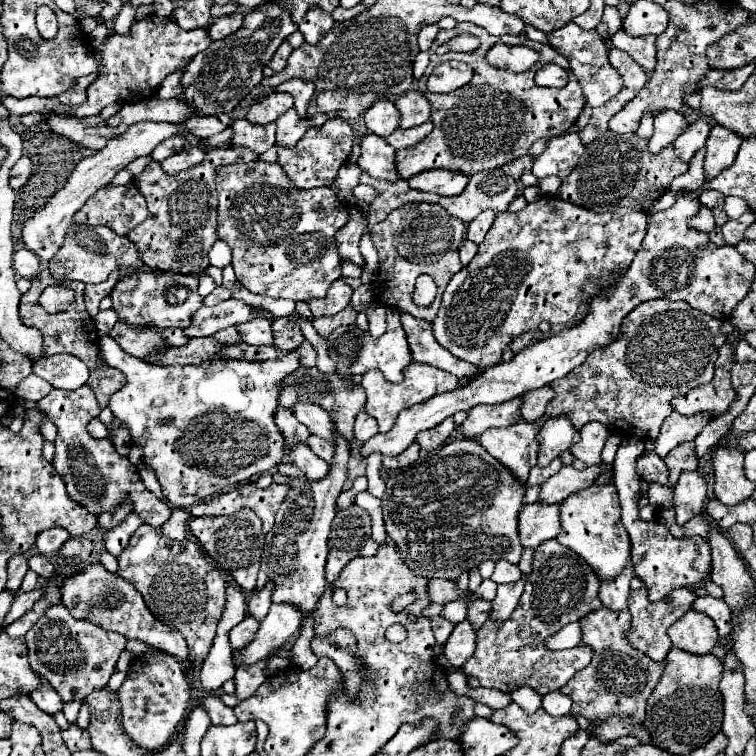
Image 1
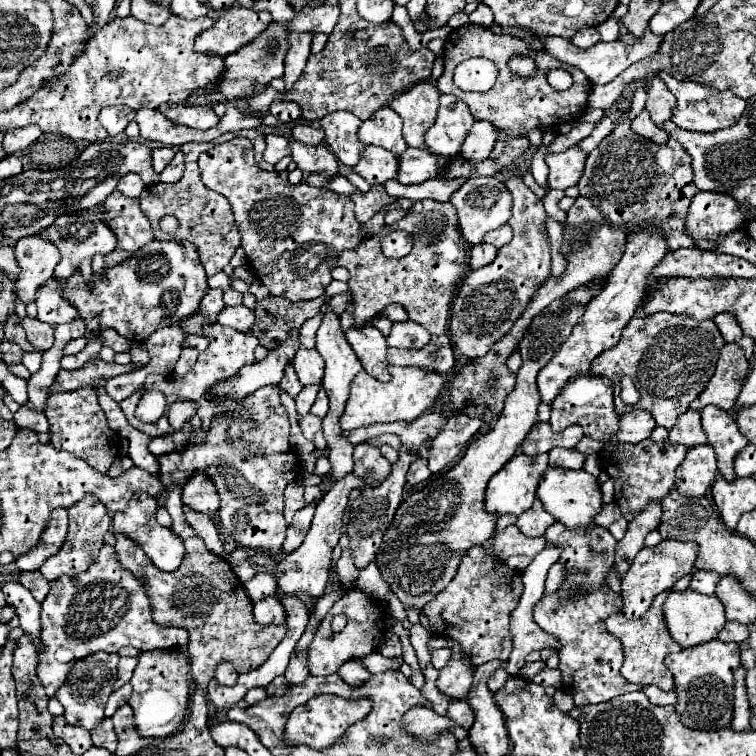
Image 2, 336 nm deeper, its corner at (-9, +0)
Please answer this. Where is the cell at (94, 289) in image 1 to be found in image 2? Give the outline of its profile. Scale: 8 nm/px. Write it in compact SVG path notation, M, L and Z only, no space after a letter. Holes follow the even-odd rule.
M114 190L106 198L104 206L106 206L104 220L116 234L118 246L108 256L100 256L100 254L94 256L92 270L96 276L104 276L104 270L130 258L136 250L140 250L154 238L150 220L142 214L138 206L138 198L128 198L128 196L122 196L122 192Z

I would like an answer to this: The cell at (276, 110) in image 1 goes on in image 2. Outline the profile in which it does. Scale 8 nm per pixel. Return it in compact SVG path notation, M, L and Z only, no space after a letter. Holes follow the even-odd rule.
M274 100L270 104L270 114L276 116L278 120L282 120L284 124L290 124L294 120L298 120L302 116L302 110L296 102L290 102L290 100Z

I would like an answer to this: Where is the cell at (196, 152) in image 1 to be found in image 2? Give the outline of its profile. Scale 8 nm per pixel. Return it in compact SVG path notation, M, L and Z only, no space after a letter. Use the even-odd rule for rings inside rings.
M178 150L176 156L174 156L174 160L160 174L160 180L162 182L178 182L182 178L182 170L184 170L184 152Z

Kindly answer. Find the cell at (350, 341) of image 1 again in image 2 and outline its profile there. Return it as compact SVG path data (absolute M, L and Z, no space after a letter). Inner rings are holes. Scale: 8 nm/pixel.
M364 326L362 330L350 328L346 332L346 338L352 350L356 352L356 356L360 358L364 370L376 380L388 382L390 372L388 372L388 362L386 362L386 350L388 350L386 336L374 326Z

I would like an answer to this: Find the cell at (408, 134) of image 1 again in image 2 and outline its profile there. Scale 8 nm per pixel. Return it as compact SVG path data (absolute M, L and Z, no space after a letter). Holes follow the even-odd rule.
M442 94L436 124L424 136L426 148L434 154L442 154L450 158L456 156L472 124L474 124L474 118L468 106L452 94Z

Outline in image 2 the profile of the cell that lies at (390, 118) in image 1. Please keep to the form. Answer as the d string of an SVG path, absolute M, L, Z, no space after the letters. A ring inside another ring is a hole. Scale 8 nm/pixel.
M382 106L372 114L372 118L362 122L358 138L364 144L382 146L398 156L408 148L408 144L402 138L402 118L388 106Z

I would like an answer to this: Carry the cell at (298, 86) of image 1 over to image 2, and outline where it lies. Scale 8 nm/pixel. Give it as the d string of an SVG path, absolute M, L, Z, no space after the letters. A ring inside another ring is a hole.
M302 122L294 124L292 136L294 136L296 140L304 142L304 144L320 144L320 142L324 142L324 136L322 136L322 130L320 130L320 128L314 128L314 126L302 124Z

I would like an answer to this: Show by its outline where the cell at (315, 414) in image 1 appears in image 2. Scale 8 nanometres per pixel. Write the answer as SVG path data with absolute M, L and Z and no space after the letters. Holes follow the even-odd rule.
M302 348L294 356L294 370L296 370L302 386L318 384L318 382L322 382L322 376L324 376L324 360L316 348L312 348L312 350Z

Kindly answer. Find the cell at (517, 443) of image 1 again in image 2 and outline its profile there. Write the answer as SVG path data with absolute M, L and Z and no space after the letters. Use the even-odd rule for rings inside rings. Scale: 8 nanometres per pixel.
M516 454L512 456L506 466L496 472L486 488L486 510L494 512L494 514L522 514L526 512L534 498L536 498L536 488L542 480L544 470L548 468L548 454L540 454L540 456L526 456L526 454Z

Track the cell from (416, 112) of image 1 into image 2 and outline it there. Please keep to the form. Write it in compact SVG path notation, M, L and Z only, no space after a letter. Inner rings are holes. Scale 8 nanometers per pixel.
M420 82L412 90L390 102L390 108L404 120L404 140L408 146L424 148L424 134L436 120L438 88L430 82Z

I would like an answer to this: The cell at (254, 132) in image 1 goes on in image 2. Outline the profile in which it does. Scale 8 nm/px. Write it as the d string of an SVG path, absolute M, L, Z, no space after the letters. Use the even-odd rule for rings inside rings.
M294 136L288 138L290 142L290 150L292 150L292 162L296 162L296 166L304 172L324 172L328 176L336 176L338 174L338 158L330 152L330 148L322 142L314 148L310 148L310 144L298 144L298 140L294 140Z

